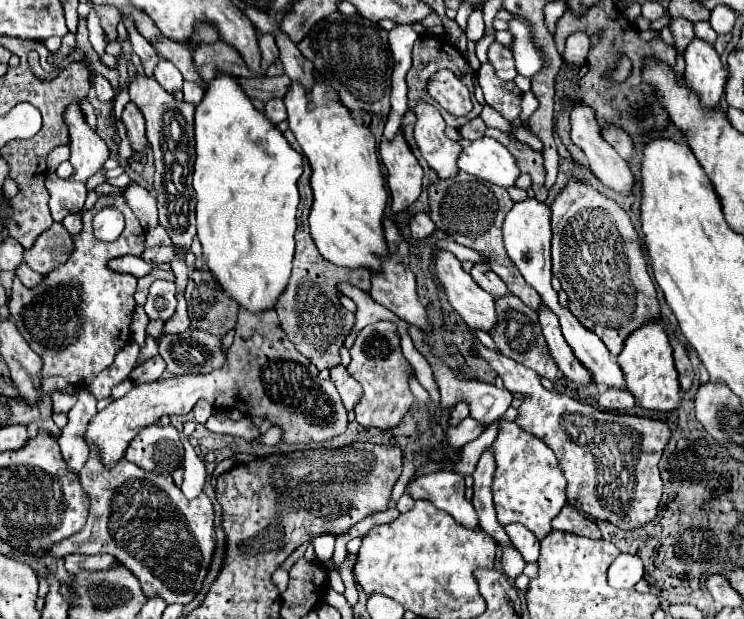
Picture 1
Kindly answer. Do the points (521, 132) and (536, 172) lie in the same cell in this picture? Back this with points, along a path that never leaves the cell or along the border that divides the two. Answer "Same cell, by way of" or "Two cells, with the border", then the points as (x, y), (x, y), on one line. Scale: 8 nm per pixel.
Two cells, with the border (516, 139), (519, 142), (522, 142), (523, 144), (529, 145), (533, 150), (542, 151)

